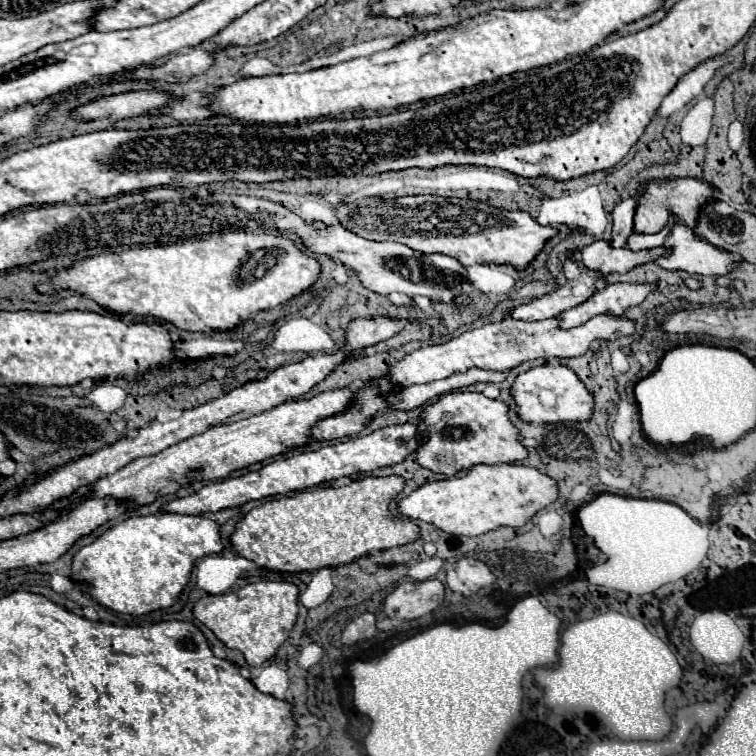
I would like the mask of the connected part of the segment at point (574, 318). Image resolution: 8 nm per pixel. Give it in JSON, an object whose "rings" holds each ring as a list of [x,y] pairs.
{"rings":[[[614,283],[604,289],[598,289],[588,301],[578,307],[572,307],[560,315],[562,327],[578,327],[602,313],[624,315],[630,307],[640,305],[652,291],[656,291],[656,283]]]}

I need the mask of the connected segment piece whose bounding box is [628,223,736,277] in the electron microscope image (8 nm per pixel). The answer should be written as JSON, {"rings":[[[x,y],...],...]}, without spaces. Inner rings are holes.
{"rings":[[[676,223],[670,231],[660,229],[658,233],[652,233],[652,235],[644,235],[644,233],[634,233],[630,239],[628,239],[628,247],[634,249],[634,251],[640,251],[640,249],[650,249],[650,247],[666,247],[668,253],[662,255],[662,259],[656,259],[660,267],[664,269],[682,269],[686,273],[696,273],[696,275],[712,275],[712,277],[720,277],[720,275],[728,275],[732,269],[734,269],[734,261],[736,257],[730,253],[730,251],[724,251],[724,249],[718,249],[714,247],[712,243],[704,241],[702,237],[698,237],[690,227],[682,225],[682,223]]]}

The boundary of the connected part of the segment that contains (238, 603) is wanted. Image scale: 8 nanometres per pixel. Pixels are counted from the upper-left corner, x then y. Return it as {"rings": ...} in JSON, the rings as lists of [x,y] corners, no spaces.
{"rings":[[[286,581],[250,583],[234,593],[202,597],[194,605],[194,617],[204,623],[226,647],[242,651],[252,667],[260,667],[274,657],[274,653],[288,639],[298,615],[298,593],[300,589]]]}

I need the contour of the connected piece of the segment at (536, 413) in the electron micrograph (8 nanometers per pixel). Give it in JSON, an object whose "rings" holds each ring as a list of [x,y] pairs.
{"rings":[[[542,365],[518,375],[512,385],[512,397],[518,405],[518,415],[528,423],[590,421],[594,413],[594,395],[578,375],[564,365]]]}

